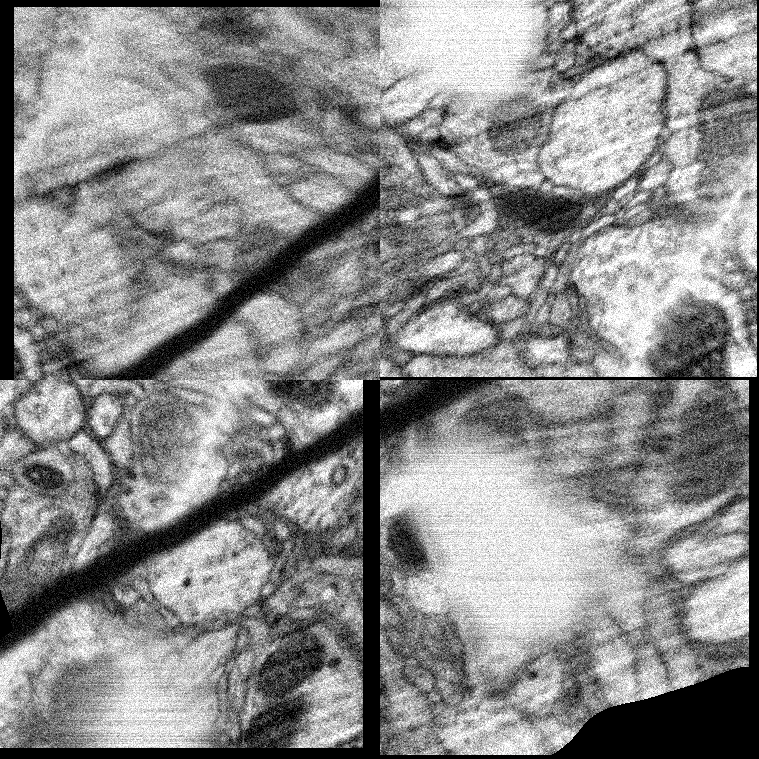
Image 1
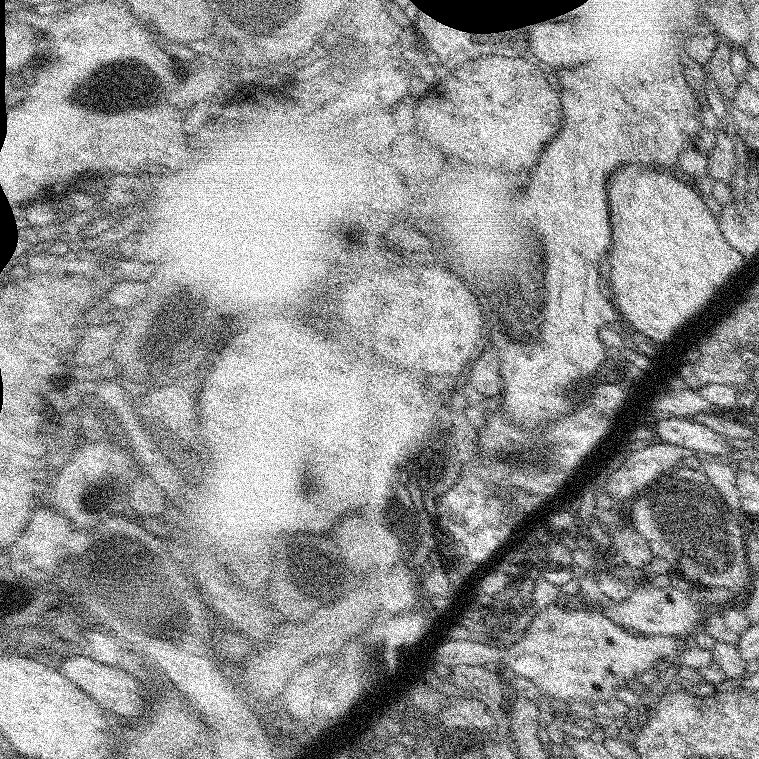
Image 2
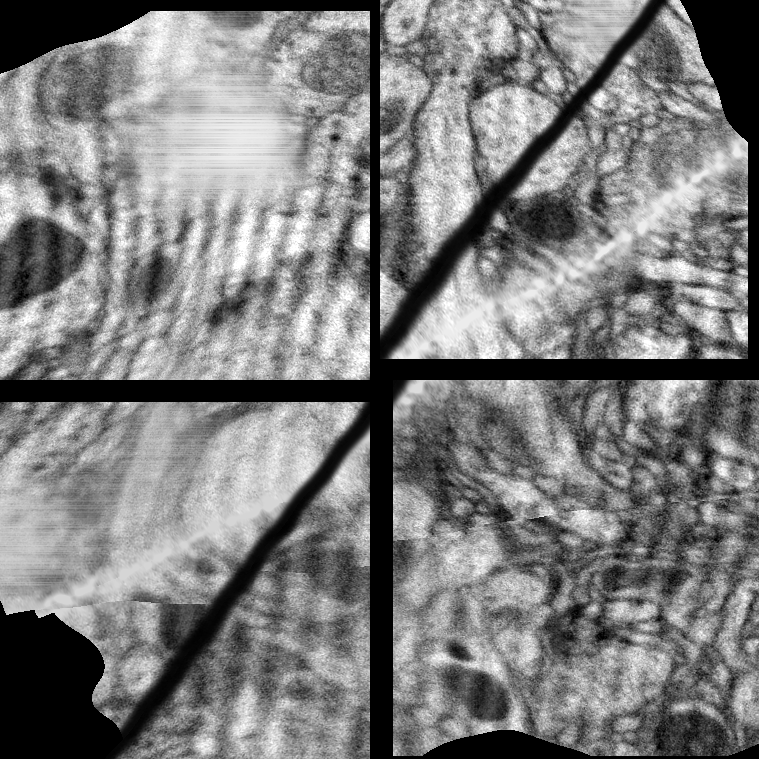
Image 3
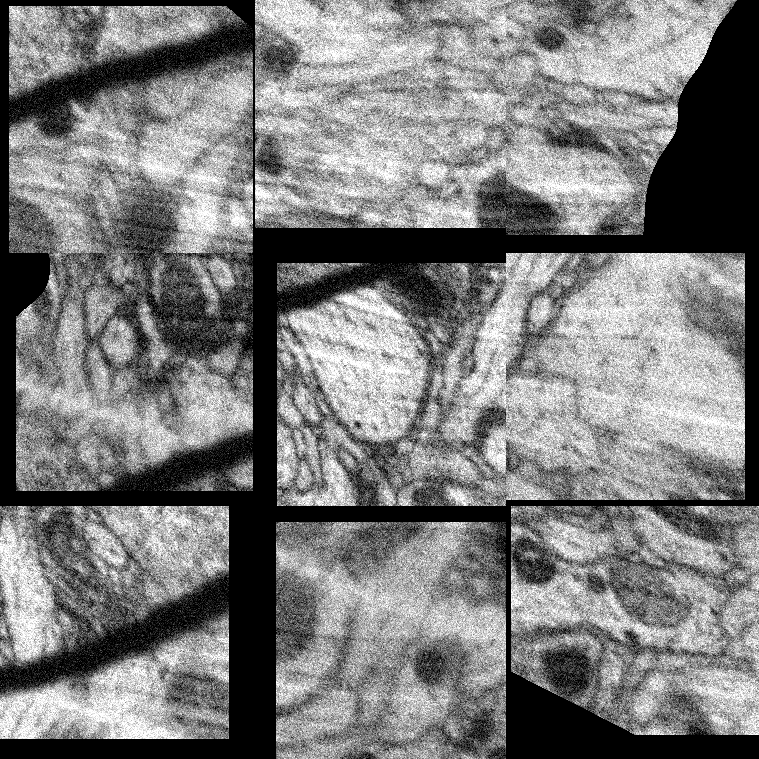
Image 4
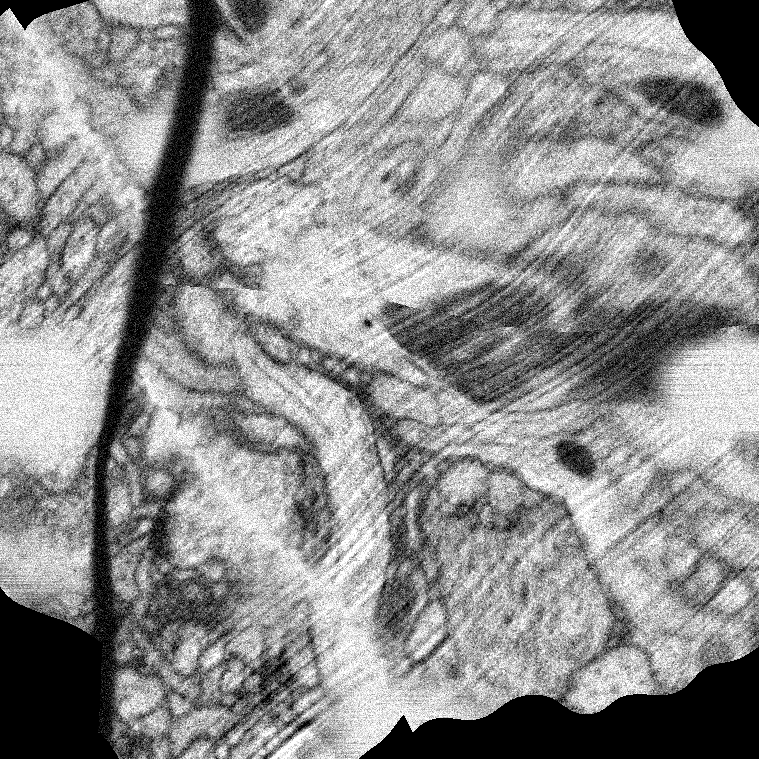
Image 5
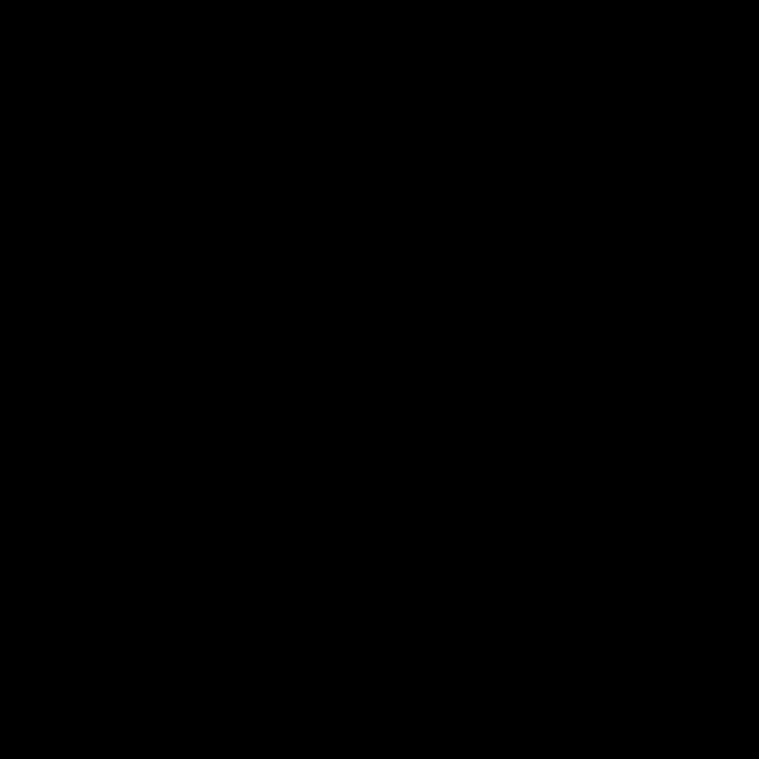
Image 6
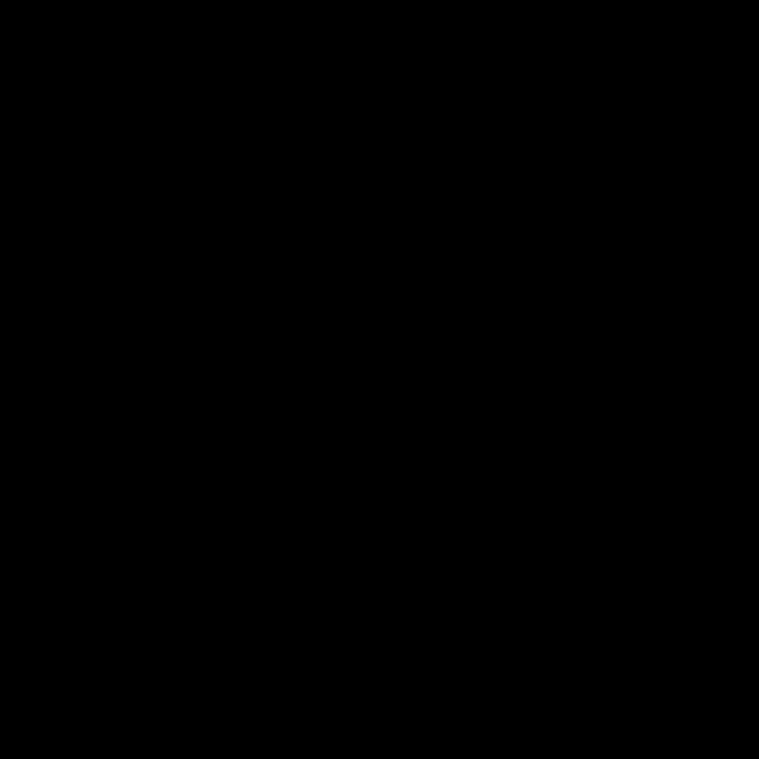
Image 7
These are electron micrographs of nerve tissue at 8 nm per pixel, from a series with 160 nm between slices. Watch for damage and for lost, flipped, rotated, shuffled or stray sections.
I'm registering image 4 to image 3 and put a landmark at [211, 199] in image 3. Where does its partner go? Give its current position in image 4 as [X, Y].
[335, 101]

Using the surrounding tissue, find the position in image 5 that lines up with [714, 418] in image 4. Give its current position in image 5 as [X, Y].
[433, 282]

